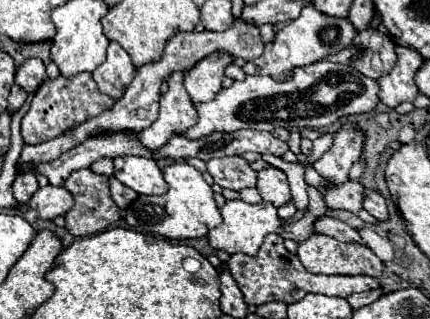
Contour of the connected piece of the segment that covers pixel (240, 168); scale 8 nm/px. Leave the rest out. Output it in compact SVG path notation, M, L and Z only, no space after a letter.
M238 155L210 159L206 165L214 183L218 183L222 189L242 191L246 187L256 187L256 171Z

